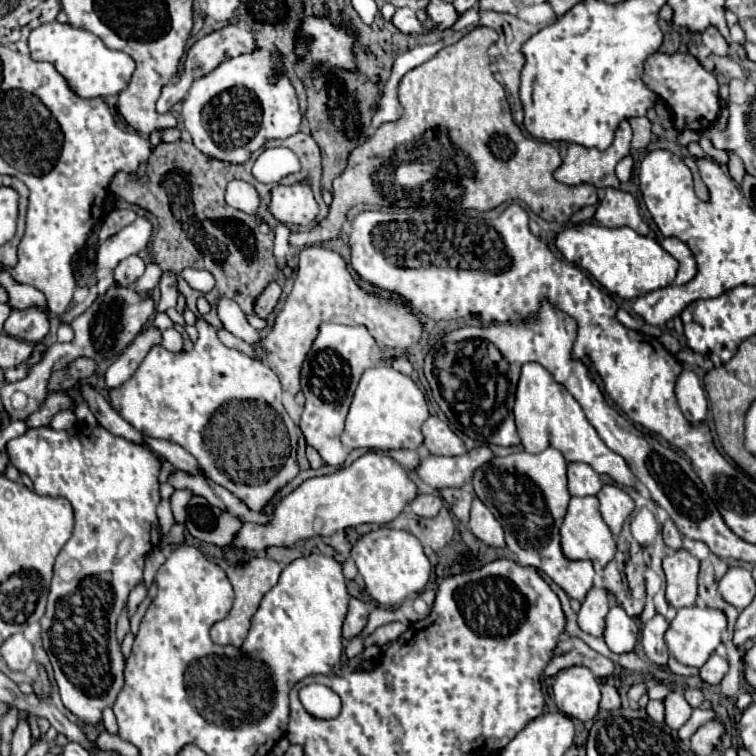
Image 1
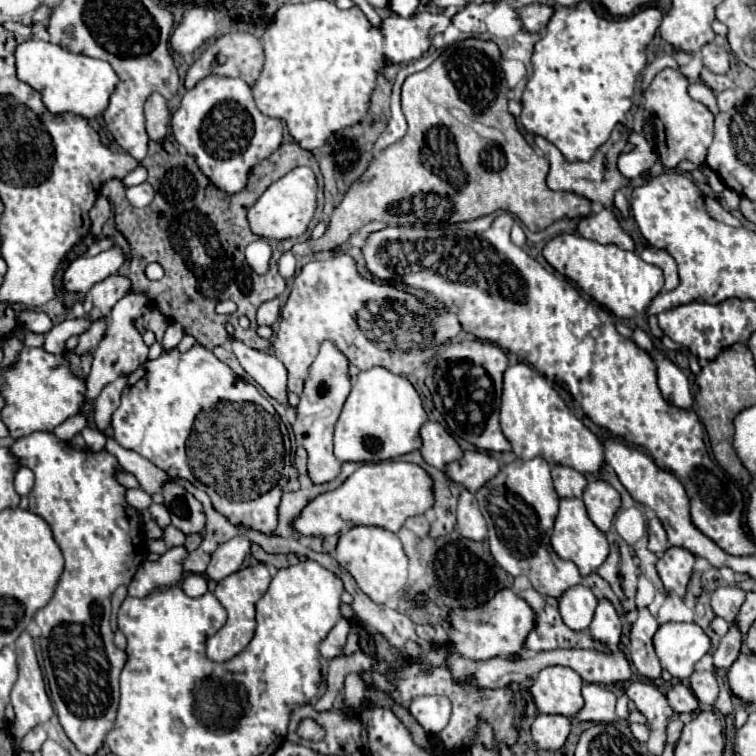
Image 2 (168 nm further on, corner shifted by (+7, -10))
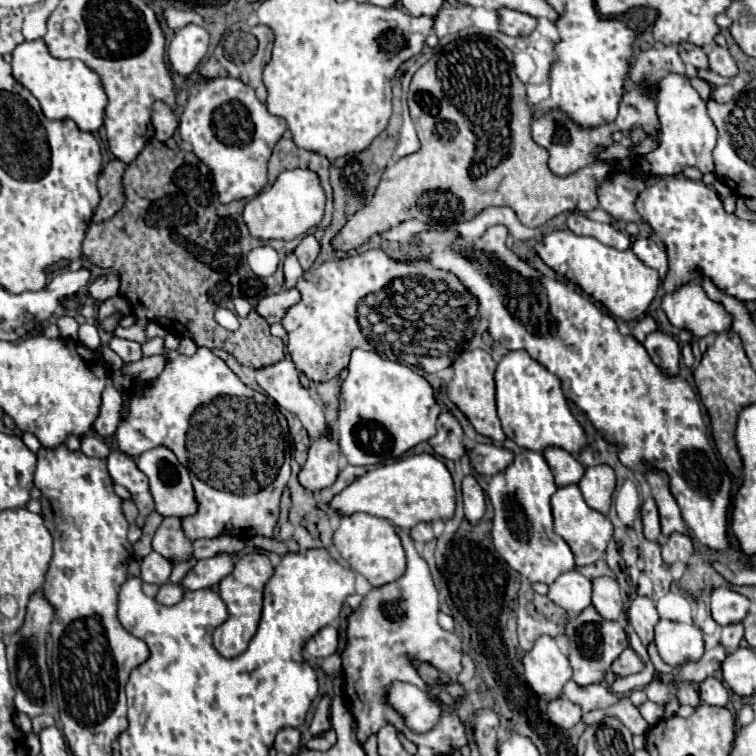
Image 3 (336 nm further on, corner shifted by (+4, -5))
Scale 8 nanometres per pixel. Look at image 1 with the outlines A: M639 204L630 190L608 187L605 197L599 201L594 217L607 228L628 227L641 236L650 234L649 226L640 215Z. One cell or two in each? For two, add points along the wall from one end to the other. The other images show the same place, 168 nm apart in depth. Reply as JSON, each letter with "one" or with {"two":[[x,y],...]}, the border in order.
{"A":"one"}

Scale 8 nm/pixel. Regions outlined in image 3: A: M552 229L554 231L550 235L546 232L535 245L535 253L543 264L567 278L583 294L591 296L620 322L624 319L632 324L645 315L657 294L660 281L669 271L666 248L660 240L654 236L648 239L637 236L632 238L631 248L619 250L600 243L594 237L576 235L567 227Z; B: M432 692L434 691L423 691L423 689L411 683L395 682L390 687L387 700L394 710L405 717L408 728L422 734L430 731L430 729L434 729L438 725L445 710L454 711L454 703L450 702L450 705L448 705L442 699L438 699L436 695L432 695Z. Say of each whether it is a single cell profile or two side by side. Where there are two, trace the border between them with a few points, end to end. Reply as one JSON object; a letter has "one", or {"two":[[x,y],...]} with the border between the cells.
{"A":{"two":[[631,248],[645,264],[655,270],[660,280]]},"B":"one"}

